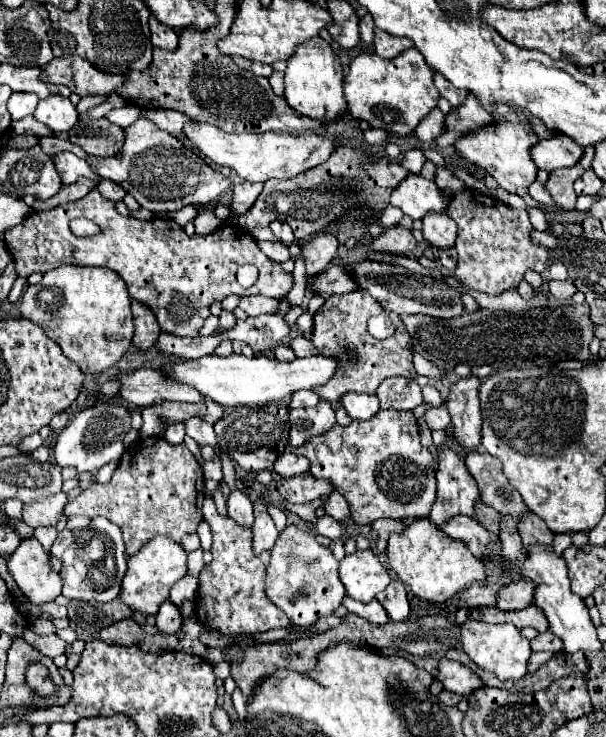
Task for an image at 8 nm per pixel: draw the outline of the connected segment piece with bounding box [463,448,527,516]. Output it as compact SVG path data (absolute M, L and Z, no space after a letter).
M463 448L463 452L465 452L465 464L479 486L481 500L487 506L495 508L501 514L511 514L511 516L519 516L521 512L527 512L525 502L505 478L501 470L501 462L497 458L493 458L485 450Z

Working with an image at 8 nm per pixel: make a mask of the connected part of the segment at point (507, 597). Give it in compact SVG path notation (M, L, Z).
M521 580L521 582L511 582L509 586L503 586L497 592L497 604L495 608L499 610L523 610L527 606L533 604L533 584L529 584L529 580Z

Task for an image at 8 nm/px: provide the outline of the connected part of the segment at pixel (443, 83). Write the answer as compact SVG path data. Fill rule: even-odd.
M435 76L435 86L437 86L439 94L441 94L445 100L451 102L453 108L463 106L463 102L465 102L465 98L467 98L467 92L465 92L465 90L453 88L453 86L443 78L443 76Z

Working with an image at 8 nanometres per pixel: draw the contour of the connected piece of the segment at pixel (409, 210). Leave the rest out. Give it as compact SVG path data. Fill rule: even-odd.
M409 174L391 194L391 206L401 208L409 218L423 220L429 212L443 214L447 204L433 180L425 180L419 174Z

